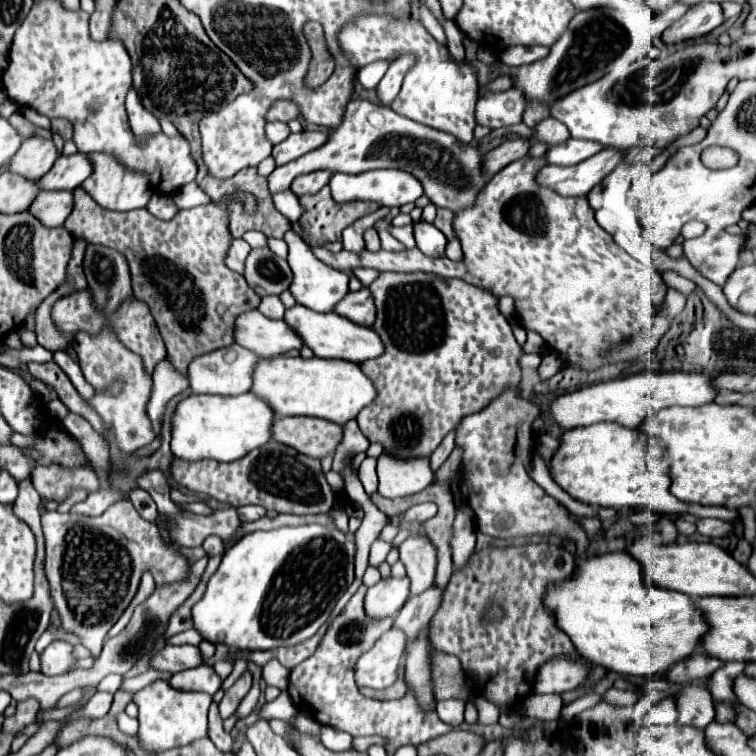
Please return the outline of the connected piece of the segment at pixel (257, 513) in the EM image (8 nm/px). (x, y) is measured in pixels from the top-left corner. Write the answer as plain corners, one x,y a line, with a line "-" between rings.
242,506
242,508
238,508
238,516
240,516
242,522
260,520
264,514
266,514
266,510
260,508
260,506

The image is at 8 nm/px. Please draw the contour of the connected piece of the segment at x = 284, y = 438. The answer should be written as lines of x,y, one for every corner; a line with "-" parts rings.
288,416
274,418
272,438
286,446
296,448
298,452
322,458
336,450
342,440
342,426
310,416

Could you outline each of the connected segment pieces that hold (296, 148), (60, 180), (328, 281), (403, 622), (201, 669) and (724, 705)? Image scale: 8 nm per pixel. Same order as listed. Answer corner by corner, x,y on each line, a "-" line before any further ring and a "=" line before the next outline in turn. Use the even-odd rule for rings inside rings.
302,130
298,134
290,134
284,142
276,144
272,150
272,156
276,160
276,166
282,166
286,162
292,162
300,158
302,154
308,154
310,150
316,150
318,146
326,144
330,132
320,132
320,130
=
86,154
60,156
58,162
38,180
42,190
74,190
92,174
92,164
=
291,228
284,235
284,240
288,245
288,264
294,272
294,280
290,284
290,292
296,298
298,304
316,310
316,312
332,312
334,306
348,294
348,274
334,270
330,266
326,266
324,262
320,262
308,244
302,242
302,238
298,236
=
430,586
418,596
410,596
398,616
394,618
394,626
402,628
408,636
408,640
414,640
422,628
428,626
430,618
436,614
440,602
442,602
442,588
=
202,664
202,666
196,666
194,670
185,670
174,674
169,684
176,690
205,692
213,696
220,690
222,678
214,672
212,666
-
184,684
186,684
186,686
184,686
=
716,702
716,722
734,722
736,716
738,712
732,702

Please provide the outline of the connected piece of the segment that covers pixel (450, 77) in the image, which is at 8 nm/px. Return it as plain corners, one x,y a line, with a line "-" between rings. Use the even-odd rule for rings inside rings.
366,14
366,16
352,20
350,24
346,24
342,28
340,46
348,54
352,66
356,66
356,68
384,60
384,58
392,56
394,52
418,54
418,62
404,76
402,90
394,98
390,108
414,122
454,134
458,140
466,142
466,144
470,144
474,140
472,132
476,126
474,106
478,100
478,84
476,84
474,76
458,72
458,66
448,60
448,48
444,44
438,44
418,20
412,20
412,18
396,20
392,16
-
396,32
400,32
400,34
396,34

